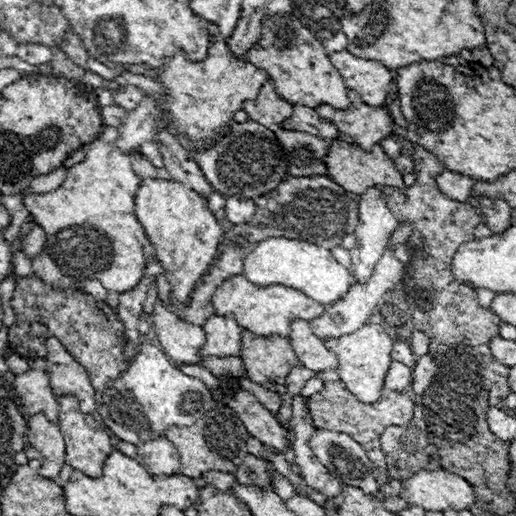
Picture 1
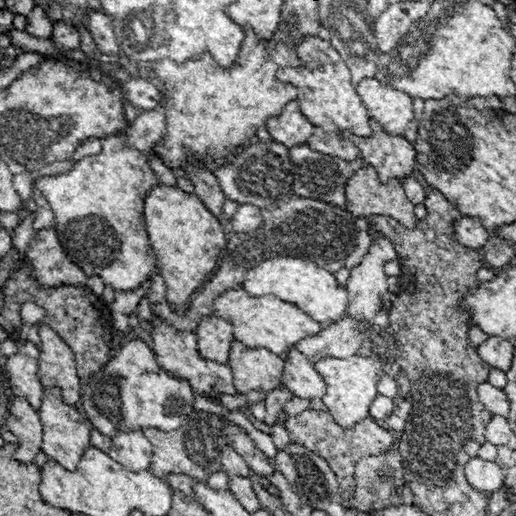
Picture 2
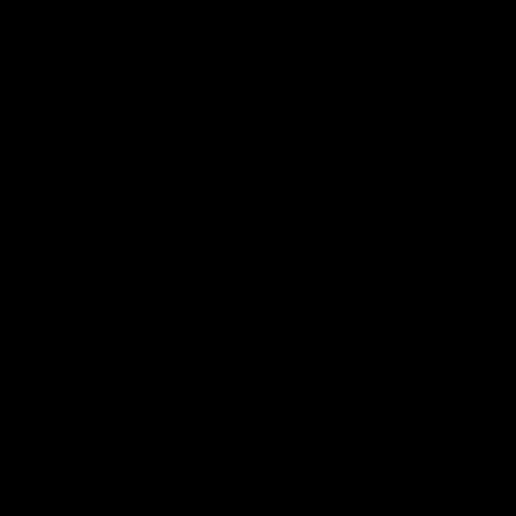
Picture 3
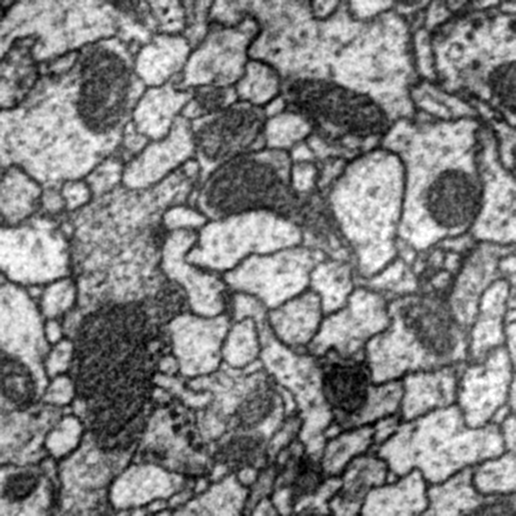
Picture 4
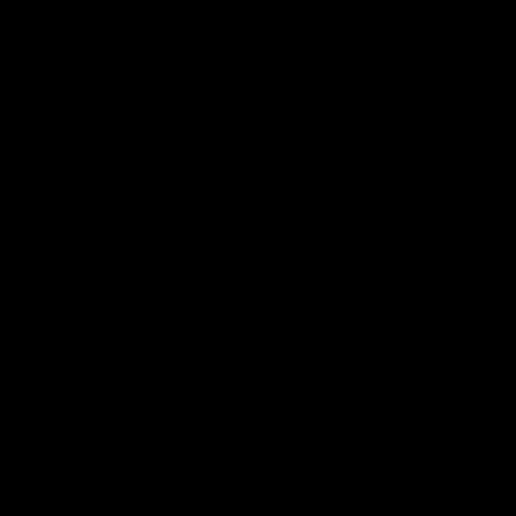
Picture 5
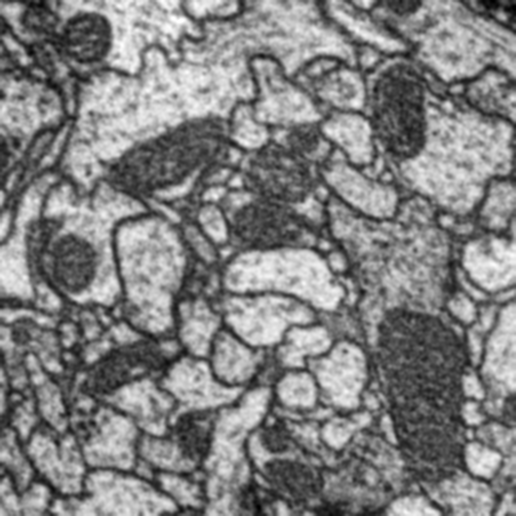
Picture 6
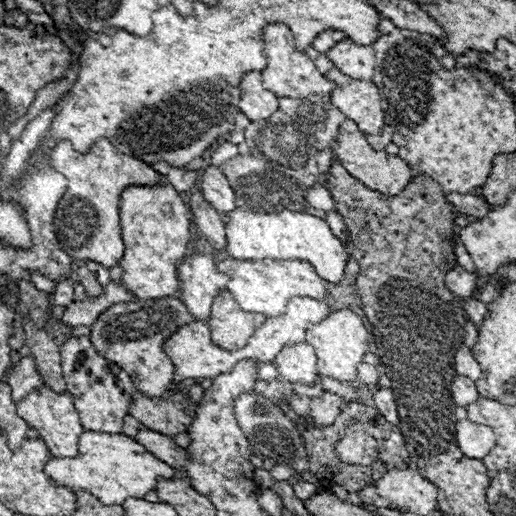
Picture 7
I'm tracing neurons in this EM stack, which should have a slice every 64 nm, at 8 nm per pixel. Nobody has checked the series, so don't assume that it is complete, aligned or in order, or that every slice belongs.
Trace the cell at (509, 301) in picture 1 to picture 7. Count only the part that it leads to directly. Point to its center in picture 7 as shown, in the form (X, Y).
(459, 281)

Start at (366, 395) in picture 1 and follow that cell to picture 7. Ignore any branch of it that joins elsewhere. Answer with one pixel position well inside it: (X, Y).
(341, 340)

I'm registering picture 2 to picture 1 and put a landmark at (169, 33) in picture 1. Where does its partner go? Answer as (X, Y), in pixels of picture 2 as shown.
(200, 37)

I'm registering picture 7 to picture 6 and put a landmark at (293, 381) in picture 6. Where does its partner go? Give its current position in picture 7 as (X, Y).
(289, 350)

